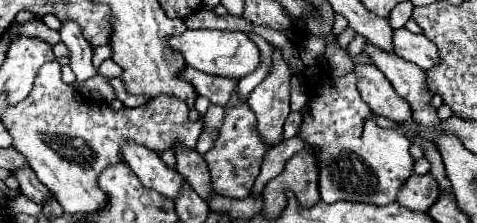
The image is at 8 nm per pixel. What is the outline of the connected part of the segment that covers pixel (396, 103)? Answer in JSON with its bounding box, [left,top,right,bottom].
[355,64,411,122]

